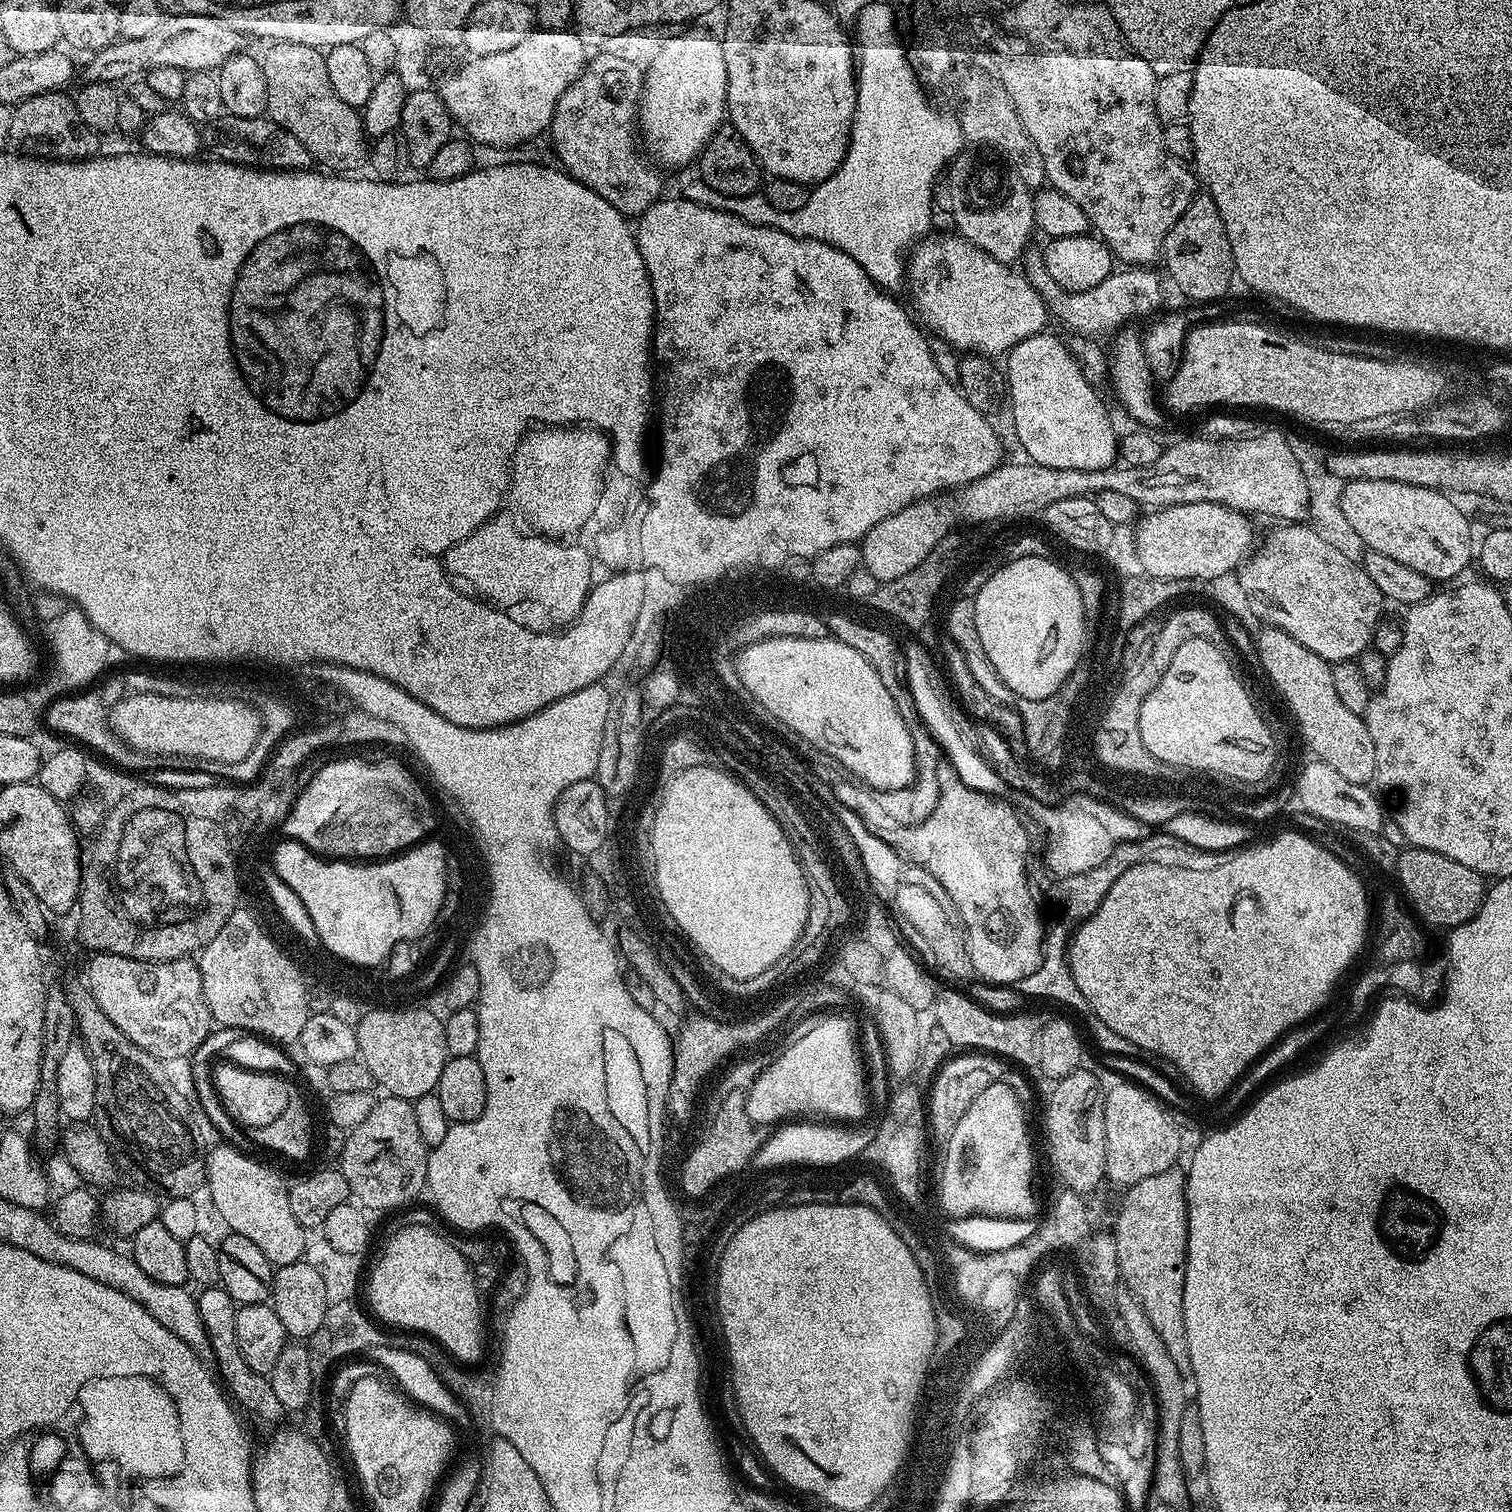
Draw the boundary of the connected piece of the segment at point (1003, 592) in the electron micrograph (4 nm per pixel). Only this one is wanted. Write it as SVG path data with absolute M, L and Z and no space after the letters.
M1044 557L1018 558L1017 561L1002 565L982 586L974 608L974 622L978 626L978 638L982 638L982 650L986 650L986 658L990 658L994 670L998 670L998 678L1002 678L1002 682L1006 682L1006 686L1010 686L1010 690L1014 690L1014 694L1018 694L1023 700L1041 700L1046 698L1047 693L1053 693L1055 685L1060 685L1061 679L1068 673L1069 666L1079 653L1078 642L1082 640L1082 630L1085 627L1082 594L1075 585L1072 572L1060 563Z

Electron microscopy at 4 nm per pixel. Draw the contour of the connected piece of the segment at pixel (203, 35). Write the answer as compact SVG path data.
M171 13L158 24L151 36L136 39L119 39L108 47L93 53L87 60L83 70L78 74L80 84L116 84L118 80L130 80L145 75L150 69L158 69L160 66L174 66L185 72L215 71L226 63L230 57L241 53L246 43L243 32L234 30L220 19L210 18L206 15L186 15L184 13Z

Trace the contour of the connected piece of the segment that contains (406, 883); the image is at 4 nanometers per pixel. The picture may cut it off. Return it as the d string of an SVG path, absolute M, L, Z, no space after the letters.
M284 838L281 841L281 844L273 852L271 849L270 852L270 861L274 866L274 870L277 872L278 878L290 886L290 889L294 890L294 893L297 894L299 901L306 905L306 913L310 914L310 918L316 920L315 928L320 932L324 932L324 940L330 941L332 948L338 949L340 956L366 958L367 960L370 958L379 958L388 952L388 948L392 950L395 946L394 943L401 941L405 934L420 932L420 927L423 925L435 925L436 916L439 914L440 907L443 904L444 895L447 894L446 849L444 850L443 846L436 841L436 838L429 838L423 841L423 844L419 848L411 849L407 854L396 854L391 858L381 859L379 862L349 862L335 858L325 858L317 856L315 852L311 852L310 849L303 847L296 839Z

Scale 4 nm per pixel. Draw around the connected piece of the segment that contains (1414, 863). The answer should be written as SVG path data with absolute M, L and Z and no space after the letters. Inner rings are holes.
M1408 846L1399 855L1394 876L1400 879L1403 899L1421 921L1451 930L1475 918L1484 901L1485 877L1454 858L1446 858L1446 854L1434 854L1434 850Z

